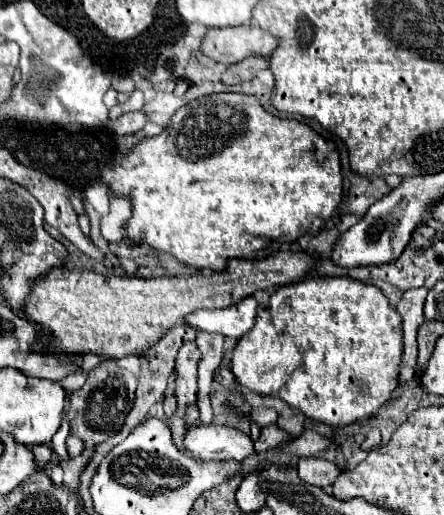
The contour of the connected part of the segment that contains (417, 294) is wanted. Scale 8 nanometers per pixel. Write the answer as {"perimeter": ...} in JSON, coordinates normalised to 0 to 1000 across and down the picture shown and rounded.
{"perimeter":[[[928,559],[928,563],[914,563],[892,590],[892,602],[905,614],[905,637],[910,637],[910,687],[901,707],[901,750],[887,757],[887,773],[905,765],[914,742],[932,738],[932,715],[937,715],[937,691],[941,691],[937,649],[941,649],[941,637],[955,629],[950,598],[955,598],[959,571],[964,571],[964,559]]]}

